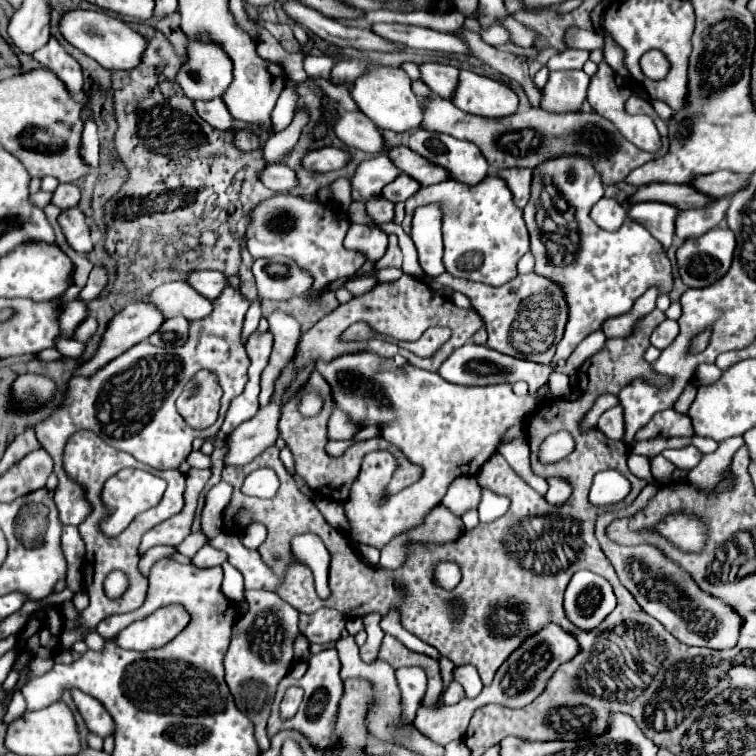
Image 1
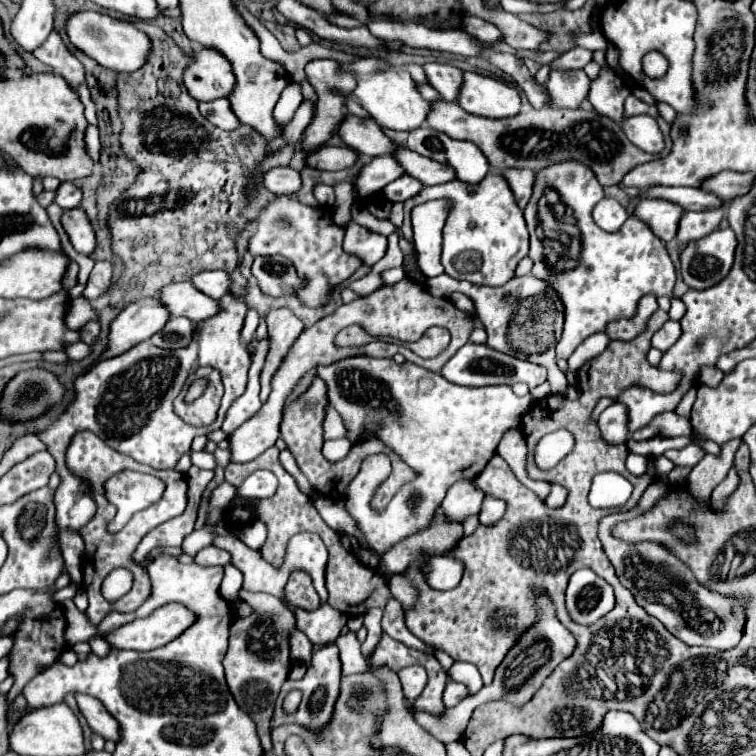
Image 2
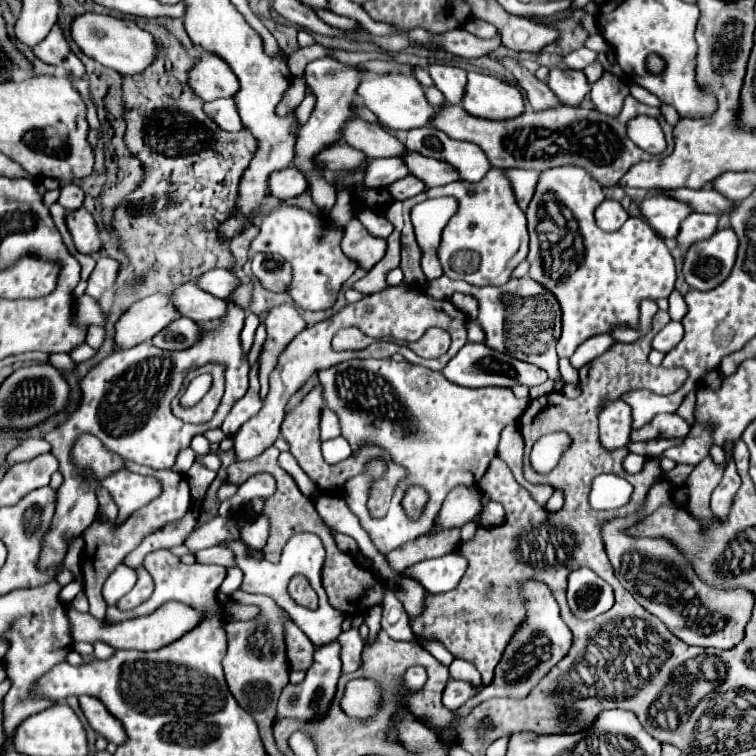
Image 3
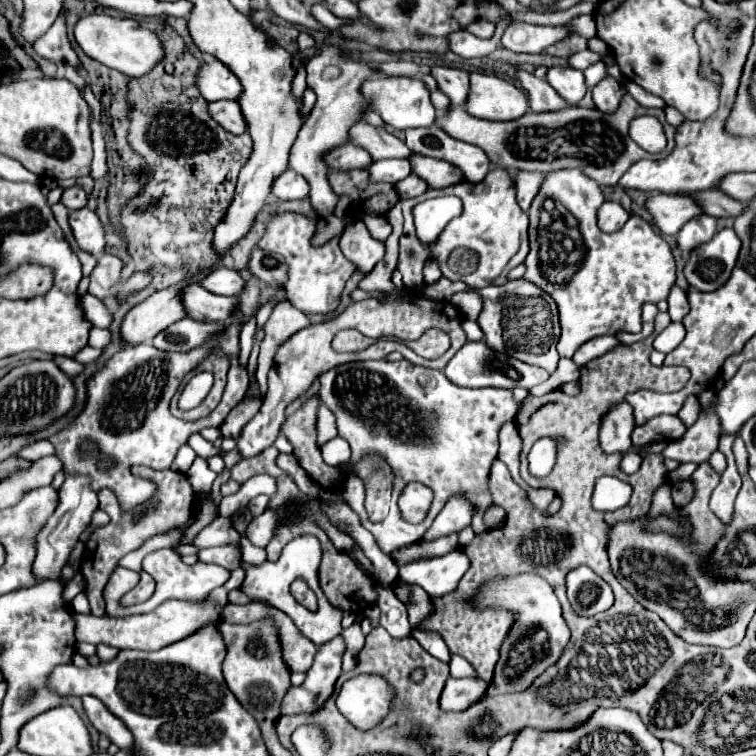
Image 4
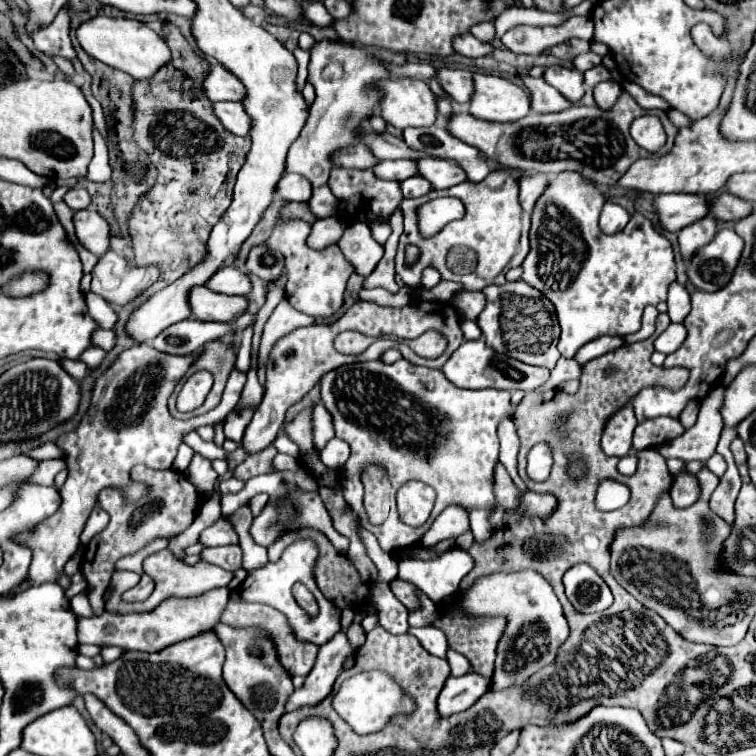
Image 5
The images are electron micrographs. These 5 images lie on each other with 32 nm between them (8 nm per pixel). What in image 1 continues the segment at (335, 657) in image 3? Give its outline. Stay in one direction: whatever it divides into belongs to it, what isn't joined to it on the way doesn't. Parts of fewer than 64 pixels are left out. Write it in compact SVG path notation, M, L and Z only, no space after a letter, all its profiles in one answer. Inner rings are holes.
M328 648L328 650L322 650L320 654L314 654L310 658L310 668L308 672L300 678L300 680L294 680L290 676L286 676L274 698L274 704L271 706L270 720L268 720L268 736L274 736L278 730L282 728L298 728L302 734L306 734L310 738L310 742L314 746L328 746L330 740L328 736L332 734L334 730L334 724L336 724L336 712L338 712L338 702L342 698L342 680L340 680L340 660L338 660L338 652L336 648ZM290 686L300 686L304 690L304 700L298 708L298 712L284 720L280 716L280 702L282 702L284 692L290 688Z

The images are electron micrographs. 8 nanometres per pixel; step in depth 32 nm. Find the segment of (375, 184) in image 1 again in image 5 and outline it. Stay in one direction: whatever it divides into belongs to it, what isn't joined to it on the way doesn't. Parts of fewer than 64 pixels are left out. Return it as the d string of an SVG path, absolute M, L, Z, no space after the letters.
M382 160L376 168L374 168L376 176L384 178L384 180L406 180L412 176L418 176L418 166L414 160Z

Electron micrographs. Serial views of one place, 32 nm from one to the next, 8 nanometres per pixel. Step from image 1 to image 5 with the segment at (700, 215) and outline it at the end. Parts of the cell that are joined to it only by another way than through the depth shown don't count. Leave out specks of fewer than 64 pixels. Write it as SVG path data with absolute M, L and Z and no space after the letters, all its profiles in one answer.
M706 216L706 220L698 220L696 224L682 228L678 232L678 242L684 262L690 262L696 250L706 246L714 238L714 234L716 234L716 220L712 216Z

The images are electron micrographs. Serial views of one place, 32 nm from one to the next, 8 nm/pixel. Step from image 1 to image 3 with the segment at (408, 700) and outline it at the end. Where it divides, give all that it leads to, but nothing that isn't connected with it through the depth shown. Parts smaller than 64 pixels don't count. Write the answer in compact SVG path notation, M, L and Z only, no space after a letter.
M414 666L406 672L406 686L410 690L416 690L416 688L422 688L422 684L426 682L426 670L422 666Z

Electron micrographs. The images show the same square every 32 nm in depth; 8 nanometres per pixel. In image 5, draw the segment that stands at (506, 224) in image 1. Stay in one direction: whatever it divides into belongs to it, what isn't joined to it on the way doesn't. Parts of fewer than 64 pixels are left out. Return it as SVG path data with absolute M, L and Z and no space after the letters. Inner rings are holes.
M492 170L492 176L488 176L486 180L478 182L478 184L464 182L456 188L432 190L428 196L402 200L400 210L404 214L404 234L400 236L400 244L398 244L396 274L410 288L420 286L422 271L428 266L436 268L440 272L442 280L458 282L462 286L462 292L484 290L490 284L504 284L506 270L520 266L530 250L531 215L522 210L522 206L518 202L518 192L520 192L520 186L518 186L516 178L508 176L508 172ZM440 196L460 198L462 204L466 206L464 218L446 224L434 236L428 236L428 238L418 236L418 208ZM406 244L418 244L418 248L422 250L420 260L414 268L408 268L404 264Z

